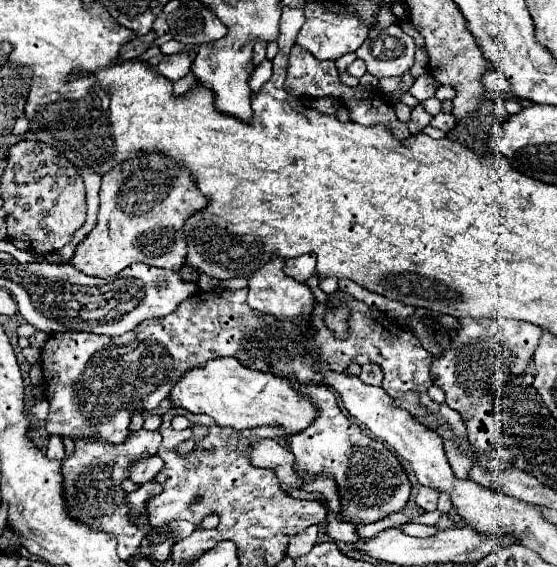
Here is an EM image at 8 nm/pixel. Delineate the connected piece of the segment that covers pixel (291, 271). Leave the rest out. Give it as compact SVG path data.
M303 254L299 258L291 258L285 262L283 272L289 278L295 278L297 282L305 282L315 274L315 256L313 254Z

